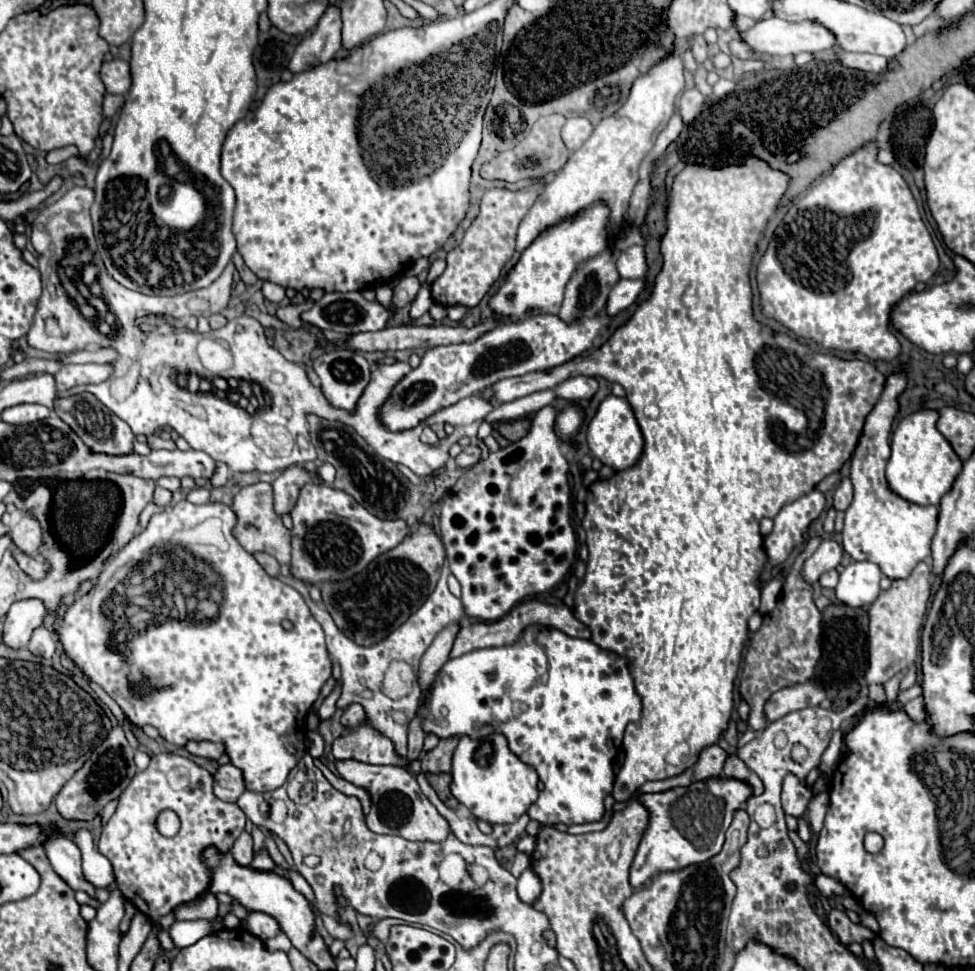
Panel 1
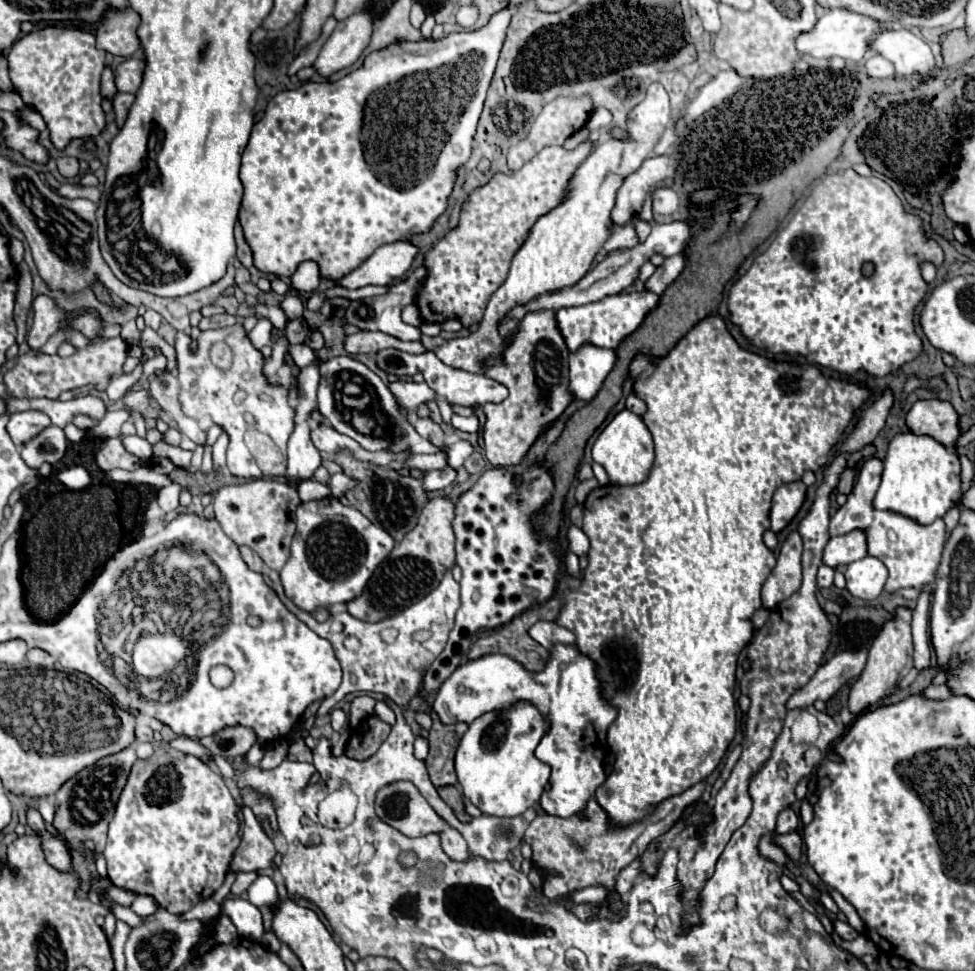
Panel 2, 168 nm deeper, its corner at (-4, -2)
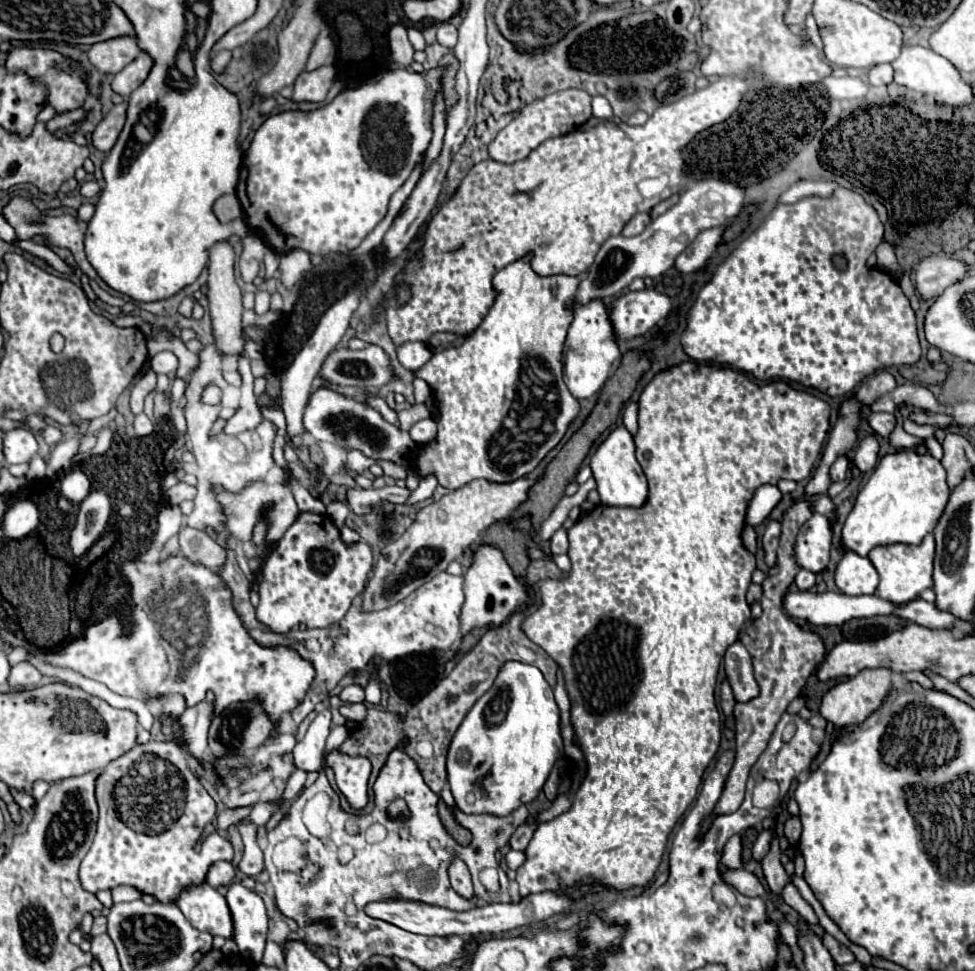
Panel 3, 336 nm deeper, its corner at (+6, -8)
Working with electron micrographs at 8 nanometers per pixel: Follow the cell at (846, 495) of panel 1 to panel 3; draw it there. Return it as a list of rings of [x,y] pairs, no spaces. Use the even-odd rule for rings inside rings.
[[[845,456],[837,458],[835,464],[833,464],[831,470],[829,470],[831,482],[841,482],[841,480],[845,480],[845,476],[847,476],[847,466],[849,466],[849,460],[847,460]]]

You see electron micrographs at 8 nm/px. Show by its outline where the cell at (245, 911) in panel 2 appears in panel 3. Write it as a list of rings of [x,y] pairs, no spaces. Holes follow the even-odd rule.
[[[207,882],[181,892],[175,904],[197,930],[231,938],[231,910],[227,908],[227,900]]]

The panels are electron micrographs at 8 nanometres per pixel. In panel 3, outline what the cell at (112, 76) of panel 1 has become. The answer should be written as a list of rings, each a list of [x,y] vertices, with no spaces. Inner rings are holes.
[[[141,52],[131,64],[127,64],[127,68],[123,68],[113,76],[113,82],[111,82],[113,92],[121,94],[123,98],[129,98],[129,94],[147,78],[151,66],[153,66],[153,60],[145,52]]]

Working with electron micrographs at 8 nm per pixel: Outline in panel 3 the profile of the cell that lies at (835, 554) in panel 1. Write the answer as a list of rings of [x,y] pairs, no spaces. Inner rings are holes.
[[[911,448],[885,454],[877,462],[845,520],[841,544],[859,556],[867,556],[871,548],[881,544],[919,544],[927,532],[933,532],[947,500],[949,486],[945,482],[943,464],[931,454],[921,456]]]

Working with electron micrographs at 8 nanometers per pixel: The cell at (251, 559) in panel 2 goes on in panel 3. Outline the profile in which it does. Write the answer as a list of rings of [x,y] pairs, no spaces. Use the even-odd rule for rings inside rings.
[[[183,526],[179,530],[179,542],[181,542],[181,554],[185,554],[191,562],[199,562],[215,570],[219,568],[219,564],[225,564],[227,560],[227,550],[203,530]]]

